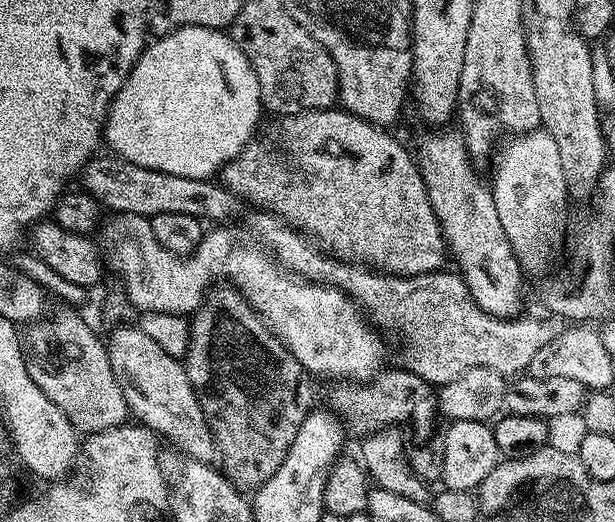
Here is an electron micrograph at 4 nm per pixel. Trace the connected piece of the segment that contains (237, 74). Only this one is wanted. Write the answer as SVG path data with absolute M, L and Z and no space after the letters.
M177 27L145 46L108 106L102 139L113 156L142 165L142 169L208 181L251 141L261 122L260 115L258 77L242 49L233 43L231 34L214 27Z

